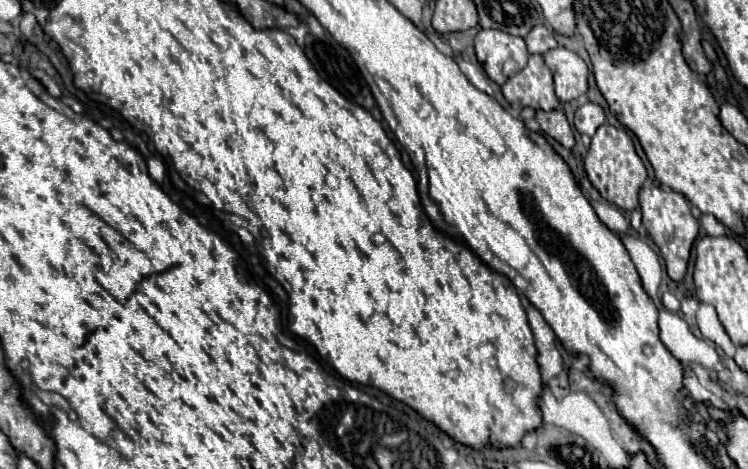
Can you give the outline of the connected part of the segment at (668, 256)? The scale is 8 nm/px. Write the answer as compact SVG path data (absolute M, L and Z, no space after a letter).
M644 186L640 190L640 210L642 210L642 224L644 224L646 232L650 234L654 244L660 248L660 254L664 252L668 276L674 282L682 282L682 278L686 276L690 250L692 250L692 244L694 244L694 240L698 236L698 228L700 228L698 220L690 212L688 200L680 192L674 192L674 190L664 192L658 186L654 186L654 188Z

